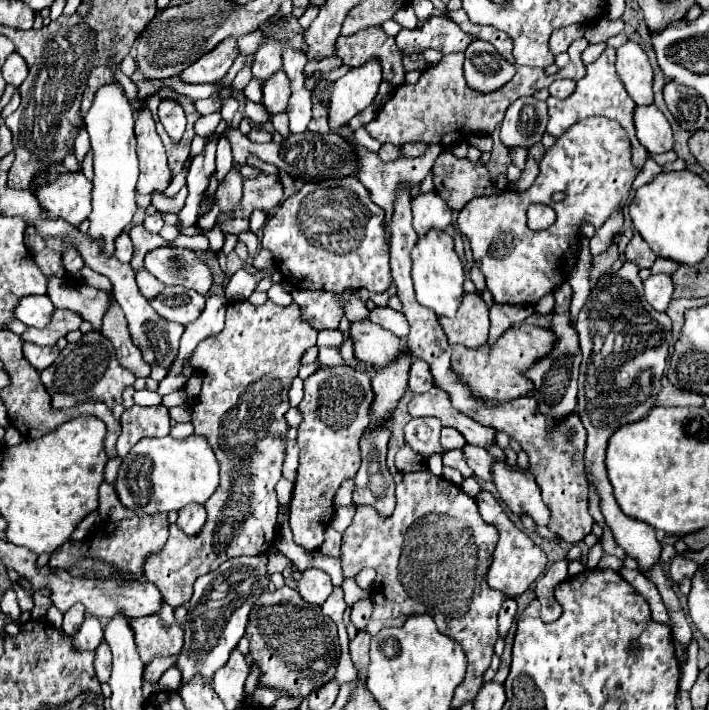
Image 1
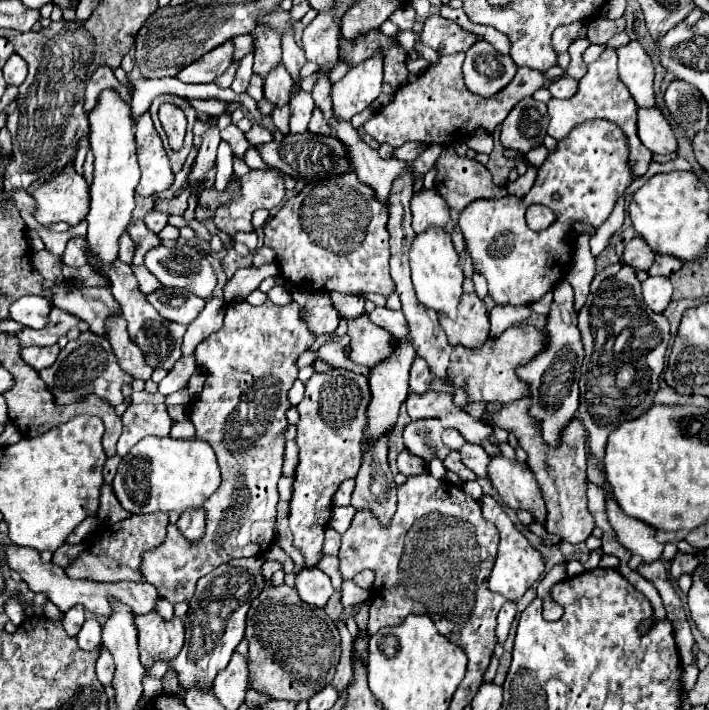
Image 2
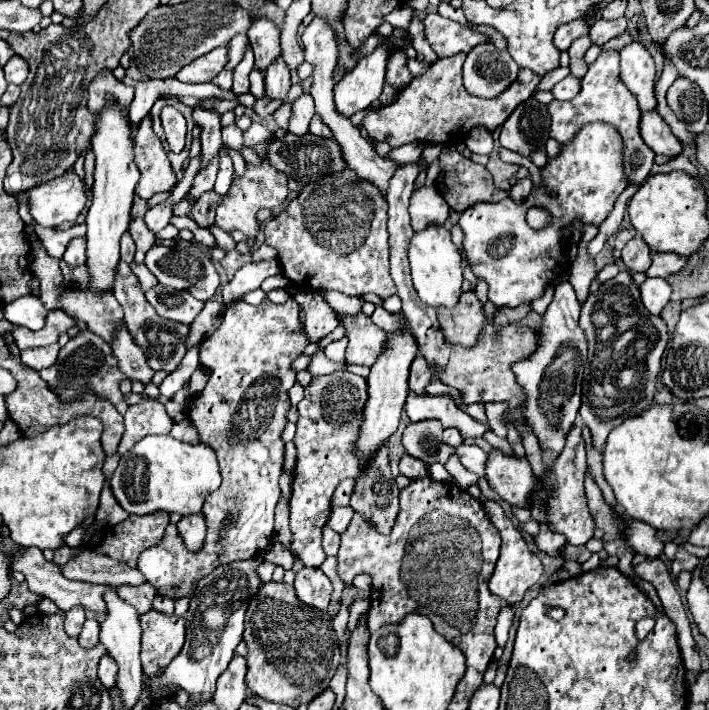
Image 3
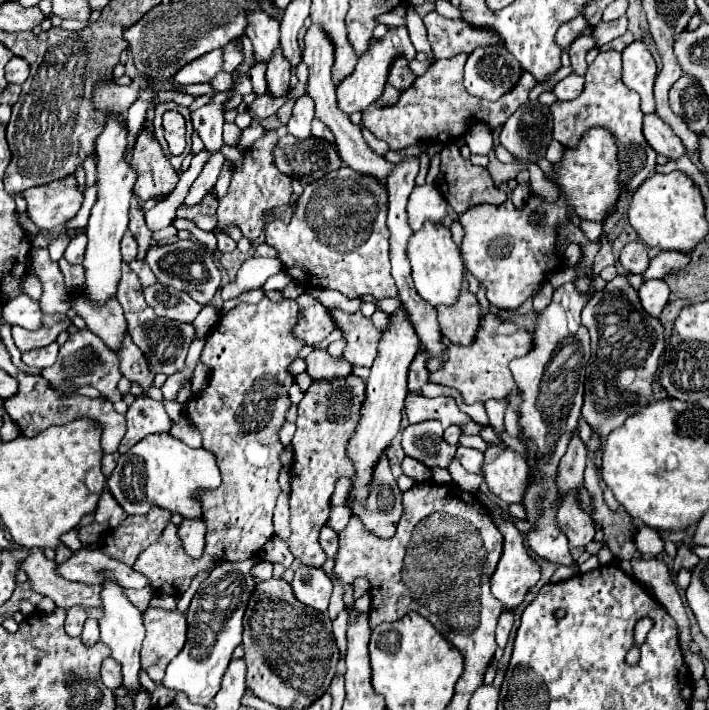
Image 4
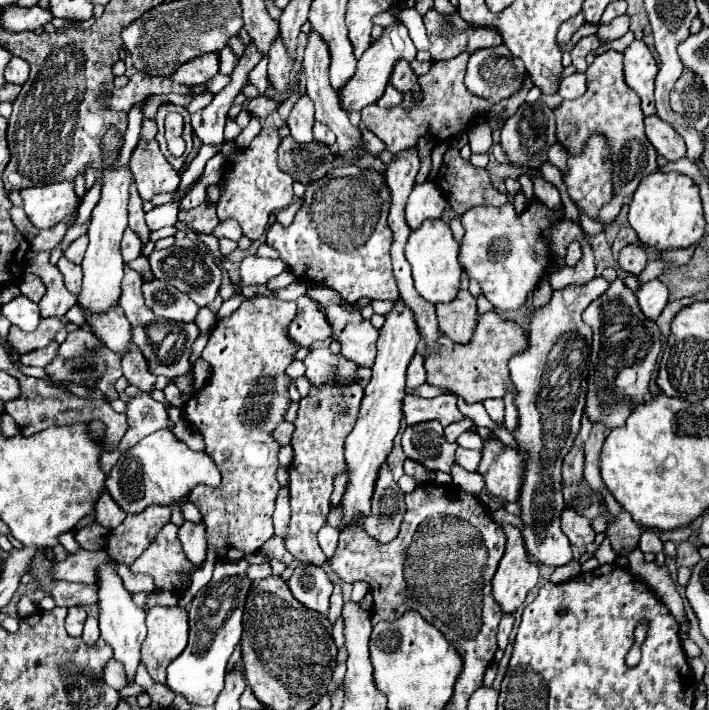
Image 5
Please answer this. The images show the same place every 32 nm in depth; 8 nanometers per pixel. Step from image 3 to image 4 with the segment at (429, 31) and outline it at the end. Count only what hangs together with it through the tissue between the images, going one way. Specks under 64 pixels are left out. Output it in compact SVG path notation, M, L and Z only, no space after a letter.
M430 12L424 18L428 40L435 59L449 59L460 52L470 54L474 48L484 44L496 44L498 38L486 30L474 28L462 20L442 18L438 12Z

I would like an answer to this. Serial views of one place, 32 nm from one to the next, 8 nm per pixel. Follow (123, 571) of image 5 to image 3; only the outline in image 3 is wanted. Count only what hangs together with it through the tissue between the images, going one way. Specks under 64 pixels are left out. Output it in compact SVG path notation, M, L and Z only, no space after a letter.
M80 550L72 562L68 562L62 568L64 576L70 580L82 580L82 582L94 582L94 584L132 584L138 586L144 580L142 572L136 568L128 568L126 564L120 564L104 554L96 554L92 550Z

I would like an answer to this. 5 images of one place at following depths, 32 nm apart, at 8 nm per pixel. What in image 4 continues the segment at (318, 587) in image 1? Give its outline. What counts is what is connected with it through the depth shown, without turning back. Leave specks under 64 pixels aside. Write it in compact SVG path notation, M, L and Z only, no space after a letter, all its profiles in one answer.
M300 566L296 570L296 576L294 576L290 586L294 590L294 596L302 604L306 604L310 608L316 608L320 612L326 612L328 600L330 600L330 594L332 594L332 582L324 574L322 568Z

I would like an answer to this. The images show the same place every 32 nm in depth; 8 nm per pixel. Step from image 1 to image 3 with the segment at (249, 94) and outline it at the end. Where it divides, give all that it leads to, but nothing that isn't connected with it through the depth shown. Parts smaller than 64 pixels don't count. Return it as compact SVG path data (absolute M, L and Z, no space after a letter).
M254 70L254 72L250 74L250 94L252 94L256 100L264 96L264 74L258 72L258 70Z

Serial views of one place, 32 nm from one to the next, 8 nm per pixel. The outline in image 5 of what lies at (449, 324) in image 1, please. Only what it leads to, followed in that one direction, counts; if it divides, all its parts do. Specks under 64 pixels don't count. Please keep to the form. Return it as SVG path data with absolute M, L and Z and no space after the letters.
M460 290L460 296L456 296L452 304L438 304L436 312L440 332L444 332L452 342L470 342L478 324L478 308L476 298L468 290Z

